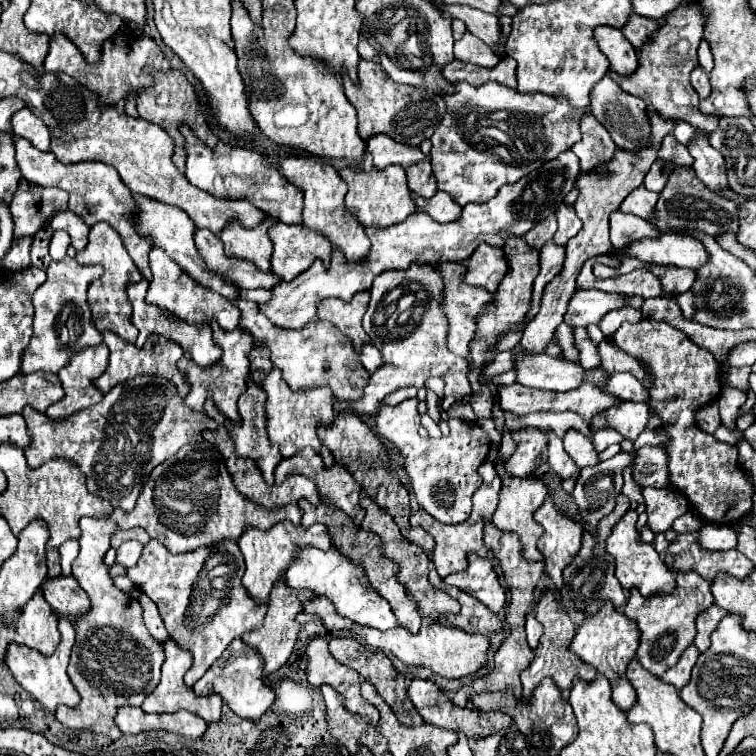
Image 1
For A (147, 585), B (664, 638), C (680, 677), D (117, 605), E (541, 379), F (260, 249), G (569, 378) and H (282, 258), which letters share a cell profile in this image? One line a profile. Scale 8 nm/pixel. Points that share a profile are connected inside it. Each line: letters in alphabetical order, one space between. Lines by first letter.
A
B
C
D
E G
F
H

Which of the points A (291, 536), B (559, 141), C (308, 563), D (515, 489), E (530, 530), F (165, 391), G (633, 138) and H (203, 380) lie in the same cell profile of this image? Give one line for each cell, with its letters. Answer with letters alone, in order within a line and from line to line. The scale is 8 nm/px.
A
B
C
D E
F
G
H

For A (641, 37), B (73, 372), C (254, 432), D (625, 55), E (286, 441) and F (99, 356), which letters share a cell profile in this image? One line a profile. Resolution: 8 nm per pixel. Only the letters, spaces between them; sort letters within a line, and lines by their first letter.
A
B F
C
D
E

